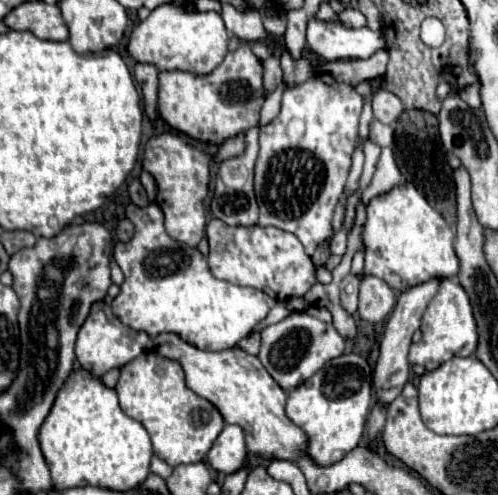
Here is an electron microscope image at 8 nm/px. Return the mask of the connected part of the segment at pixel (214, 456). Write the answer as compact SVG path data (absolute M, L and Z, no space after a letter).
M226 424L216 442L208 452L208 464L224 474L232 474L242 468L246 460L246 444L244 430L234 424Z

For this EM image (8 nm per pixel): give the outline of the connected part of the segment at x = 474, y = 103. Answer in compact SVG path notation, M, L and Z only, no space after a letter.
M472 84L468 88L462 88L462 100L470 106L470 108L480 108L482 100L480 100L480 86Z

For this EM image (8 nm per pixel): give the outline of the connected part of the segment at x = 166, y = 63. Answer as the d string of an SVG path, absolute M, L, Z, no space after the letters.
M162 4L140 22L130 36L128 54L138 64L152 64L160 72L182 70L192 74L212 72L228 52L228 32L222 16L216 12L194 12L184 10L176 4Z

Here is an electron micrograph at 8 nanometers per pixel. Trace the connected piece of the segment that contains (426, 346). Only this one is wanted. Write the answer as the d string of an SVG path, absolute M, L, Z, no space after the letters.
M444 280L440 284L438 294L428 304L422 316L422 340L412 344L410 348L410 364L420 364L426 370L436 370L440 364L450 360L452 356L472 356L478 344L478 328L472 312L472 304L464 288L456 280Z

